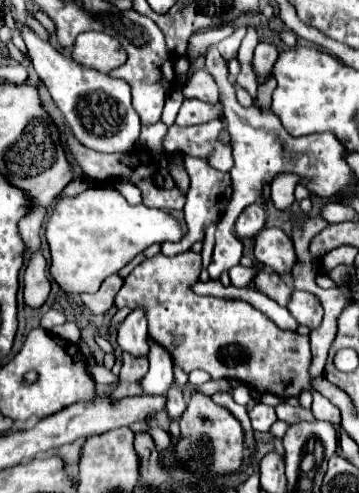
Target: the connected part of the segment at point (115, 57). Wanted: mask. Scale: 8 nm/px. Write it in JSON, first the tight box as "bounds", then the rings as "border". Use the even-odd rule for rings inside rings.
{"bounds":[72,31,128,73],"border":[[[88,31],[76,39],[72,59],[80,61],[80,65],[88,65],[92,69],[100,69],[102,73],[108,73],[120,67],[128,59],[128,53],[114,37],[98,31]]]}

